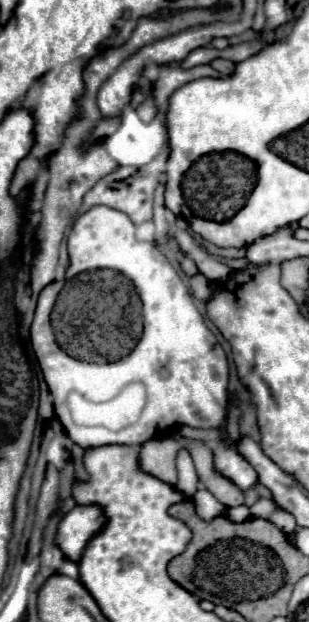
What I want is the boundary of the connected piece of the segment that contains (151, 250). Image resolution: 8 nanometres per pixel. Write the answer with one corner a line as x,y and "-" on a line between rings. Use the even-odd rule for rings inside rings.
98,206
76,220
68,236
68,254
70,266
66,278
96,268
110,268
128,276
142,300
144,322
142,340
126,358
112,364
80,362
64,354
54,344
54,332
50,332
50,308
54,306
54,296
58,296
58,284
50,284
40,292
30,330
32,348
54,396
54,412
72,442
84,450
106,444
140,446
152,438
170,436
180,426
222,426
220,438
226,440
226,354
206,326
186,284
156,244
136,240
136,226
124,212
-
140,394
146,398
142,408
-
118,396
126,396
126,400

